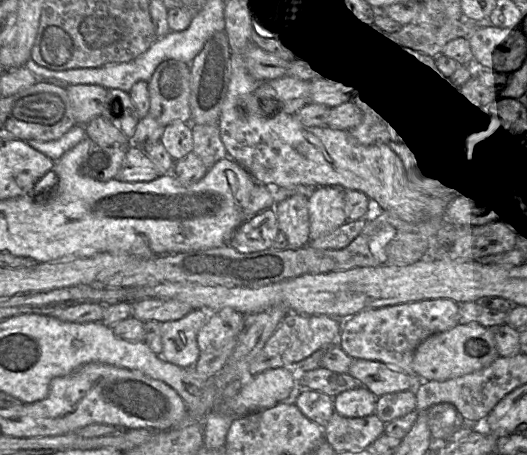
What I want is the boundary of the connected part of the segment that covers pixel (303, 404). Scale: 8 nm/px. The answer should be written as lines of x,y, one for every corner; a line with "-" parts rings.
299,389
295,405
311,421
322,429
333,415
333,399
323,393
309,389

